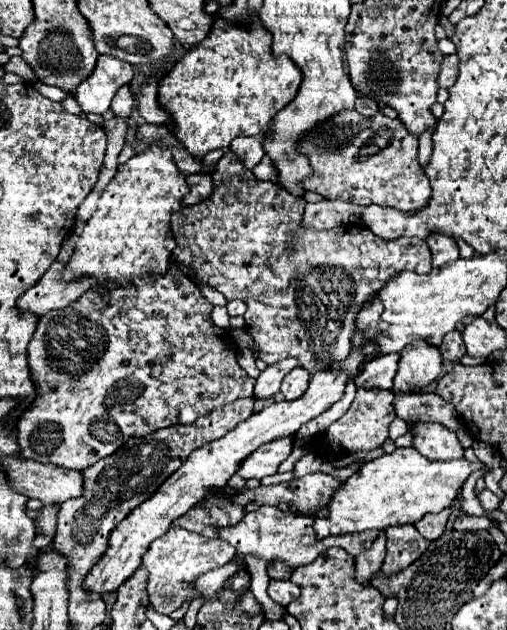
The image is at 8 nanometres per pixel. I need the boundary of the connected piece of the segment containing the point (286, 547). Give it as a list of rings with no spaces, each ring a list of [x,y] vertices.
[[[262,505],[262,507],[246,513],[238,525],[220,529],[220,539],[234,545],[240,555],[256,553],[264,561],[278,559],[292,567],[300,567],[300,565],[312,563],[324,549],[330,549],[330,547],[342,547],[346,553],[356,557],[362,551],[370,549],[374,539],[380,535],[380,531],[362,531],[362,533],[348,533],[342,537],[326,537],[326,539],[318,541],[314,537],[312,525],[314,525],[314,515],[294,515],[294,513],[284,513],[272,505]]]

